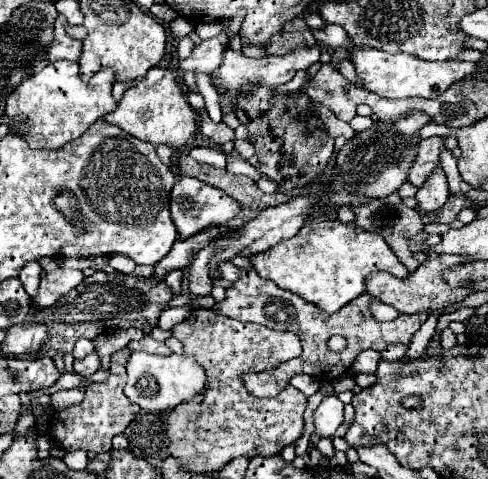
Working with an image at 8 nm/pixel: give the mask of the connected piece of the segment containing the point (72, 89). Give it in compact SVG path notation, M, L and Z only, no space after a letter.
M59 60L37 70L29 80L23 80L7 100L5 116L9 118L9 132L25 138L35 150L59 150L67 142L79 138L89 124L113 112L117 102L111 94L115 82L113 68L99 70L89 82L79 78L79 66L71 60Z

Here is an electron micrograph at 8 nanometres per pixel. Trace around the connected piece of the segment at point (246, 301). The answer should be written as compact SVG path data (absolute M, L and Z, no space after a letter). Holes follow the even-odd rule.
M247 268L247 270L239 270L239 280L227 288L225 302L215 304L215 310L219 310L219 314L223 314L223 316L231 316L241 322L255 322L255 324L261 324L261 326L267 326L273 330L289 330L299 336L299 340L303 344L303 352L299 358L283 362L277 368L271 368L267 372L245 374L243 382L245 382L245 388L249 390L249 394L267 398L267 396L277 396L277 392L281 392L289 384L291 376L295 376L295 374L309 374L309 376L317 378L321 384L329 384L329 382L337 380L339 376L343 376L351 368L355 356L367 348L383 352L389 344L409 346L413 334L421 328L421 324L429 316L427 312L415 312L415 314L399 314L391 322L379 322L371 314L373 300L375 298L369 292L363 292L361 298L355 298L353 302L349 302L347 308L341 308L335 314L327 314L327 312L321 312L321 308L303 300L301 296L297 296L289 290L281 290L277 284L259 278L255 268ZM333 334L347 338L347 350L335 354L327 348L327 340Z

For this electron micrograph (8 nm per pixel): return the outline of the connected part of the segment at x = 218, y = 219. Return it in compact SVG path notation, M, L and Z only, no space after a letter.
M179 176L179 180L175 182L175 186L171 190L171 216L177 226L179 236L183 240L199 234L201 230L225 226L227 220L235 218L239 212L241 212L241 204L237 200L233 200L223 190L219 190L211 184L203 184L201 180L191 178L191 176Z

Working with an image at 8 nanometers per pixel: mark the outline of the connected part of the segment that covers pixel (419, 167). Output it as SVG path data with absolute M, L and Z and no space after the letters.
M435 136L435 138L427 138L427 140L421 140L419 146L417 146L417 156L409 168L409 176L407 180L421 188L421 184L425 182L425 176L429 172L433 172L433 168L439 168L439 152L445 148L443 144L443 138L441 136Z

